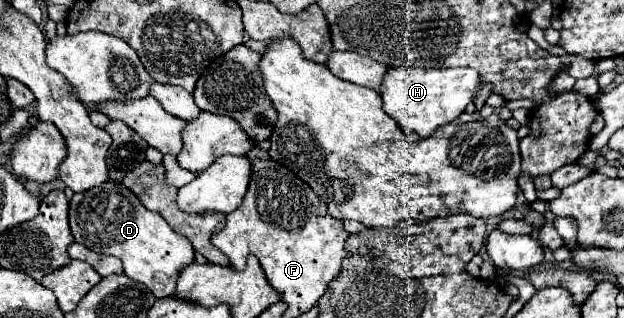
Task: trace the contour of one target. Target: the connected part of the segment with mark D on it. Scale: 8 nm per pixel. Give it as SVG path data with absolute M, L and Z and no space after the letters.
M107 180L87 192L73 194L69 202L69 226L75 242L85 244L97 254L117 256L123 262L125 274L145 284L155 298L171 296L181 270L193 262L195 250L187 236L173 230L161 214L147 210L121 182Z

